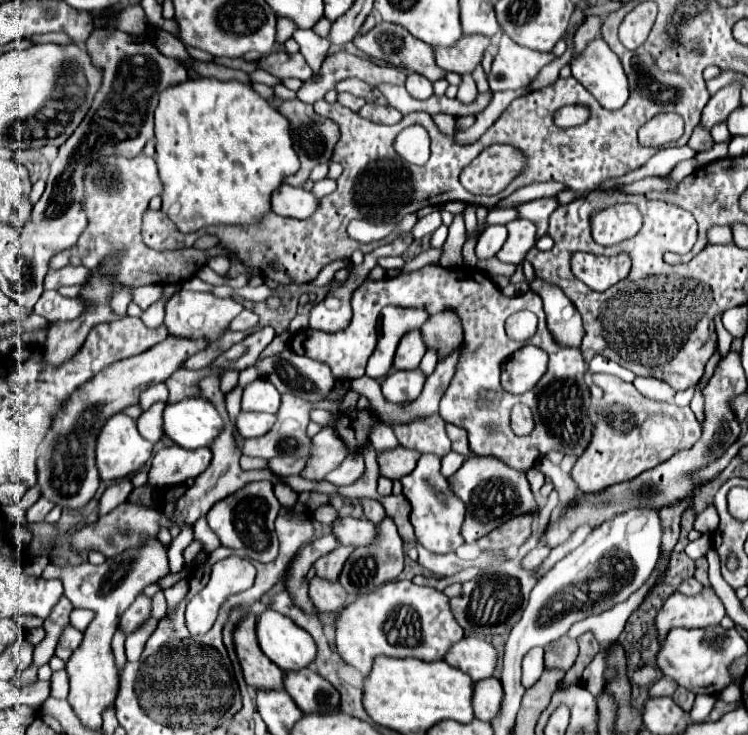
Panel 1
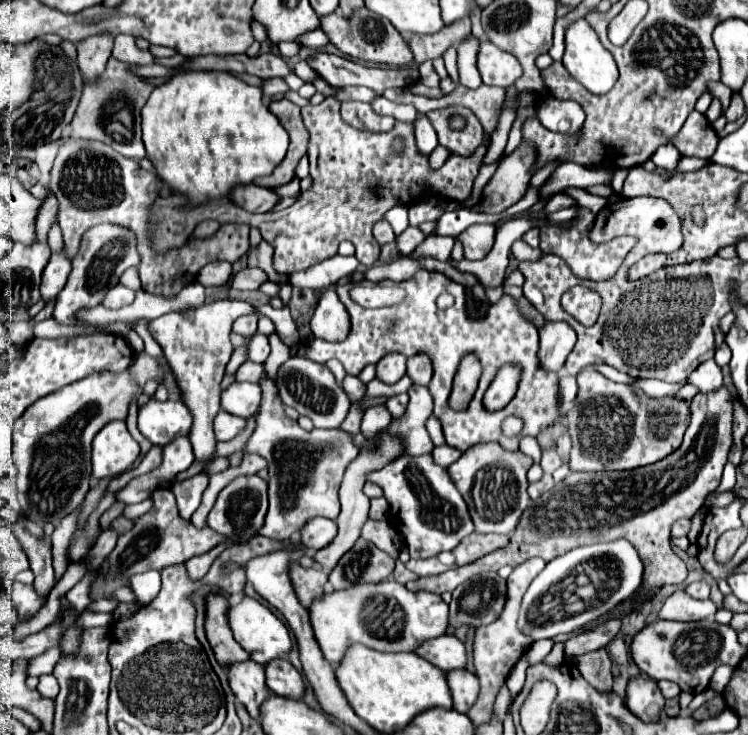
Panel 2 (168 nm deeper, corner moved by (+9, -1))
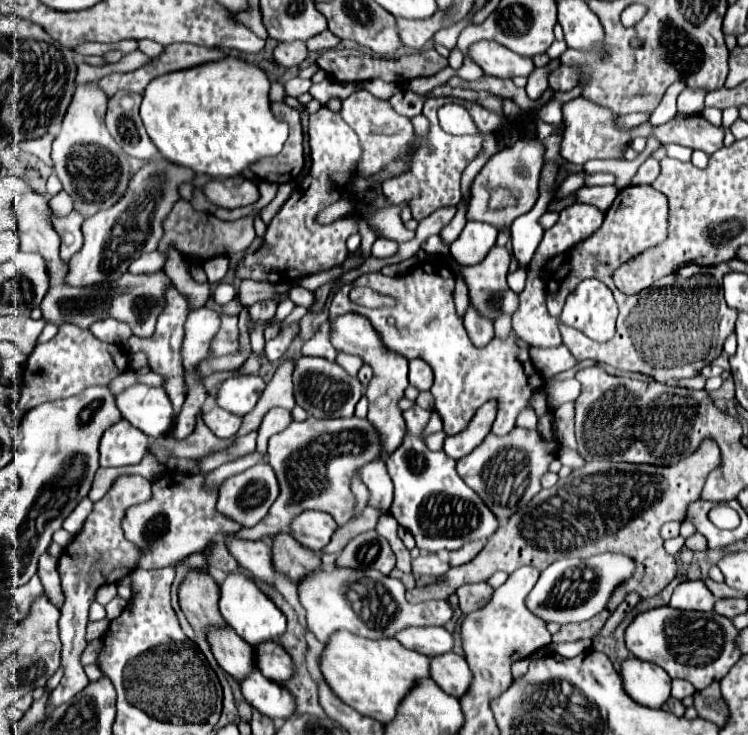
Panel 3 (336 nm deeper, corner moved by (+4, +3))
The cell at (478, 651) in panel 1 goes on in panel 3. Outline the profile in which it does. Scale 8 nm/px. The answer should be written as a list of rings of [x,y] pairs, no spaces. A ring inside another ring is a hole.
[[[406,628],[396,634],[398,642],[410,650],[426,654],[430,658],[452,652],[454,638],[446,628]]]

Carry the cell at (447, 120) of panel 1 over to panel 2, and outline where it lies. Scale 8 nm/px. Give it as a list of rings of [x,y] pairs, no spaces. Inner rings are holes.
[[[417,116],[417,120],[413,122],[413,128],[415,128],[417,150],[423,156],[429,156],[433,152],[433,148],[437,146],[437,134],[435,134],[433,126],[429,126],[429,120],[425,116]]]

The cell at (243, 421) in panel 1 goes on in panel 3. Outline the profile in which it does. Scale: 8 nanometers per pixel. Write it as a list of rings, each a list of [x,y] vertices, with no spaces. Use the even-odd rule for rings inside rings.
[[[214,406],[212,410],[208,410],[208,412],[204,414],[204,422],[206,422],[206,426],[208,426],[218,438],[232,438],[232,436],[238,432],[240,424],[242,424],[242,420],[240,420],[238,416],[234,416],[234,414],[228,412],[228,410],[222,410],[220,406]]]

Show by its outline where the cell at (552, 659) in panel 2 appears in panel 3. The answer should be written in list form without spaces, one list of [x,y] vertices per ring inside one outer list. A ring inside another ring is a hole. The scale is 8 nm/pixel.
[[[704,438],[694,454],[682,458],[674,466],[588,460],[584,466],[572,470],[570,476],[560,478],[550,490],[538,492],[522,510],[512,514],[506,524],[500,524],[500,528],[488,538],[486,546],[472,562],[450,568],[444,574],[444,580],[436,580],[424,588],[408,590],[406,598],[410,602],[424,602],[430,598],[446,600],[456,592],[458,586],[484,582],[498,570],[510,574],[524,564],[532,564],[538,570],[544,570],[562,556],[590,558],[592,554],[606,550],[624,552],[636,560],[634,576],[614,590],[608,606],[598,616],[582,624],[562,626],[560,632],[552,636],[552,642],[560,644],[592,638],[626,598],[626,594],[636,592],[642,600],[646,600],[660,594],[676,578],[676,556],[664,550],[660,528],[670,520],[682,522],[686,518],[690,502],[700,500],[708,474],[720,464],[720,450],[712,438]]]

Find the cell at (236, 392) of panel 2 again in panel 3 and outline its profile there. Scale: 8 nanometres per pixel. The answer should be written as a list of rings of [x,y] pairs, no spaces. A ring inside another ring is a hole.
[[[232,376],[218,388],[216,404],[236,416],[246,416],[256,406],[264,386],[260,376]]]

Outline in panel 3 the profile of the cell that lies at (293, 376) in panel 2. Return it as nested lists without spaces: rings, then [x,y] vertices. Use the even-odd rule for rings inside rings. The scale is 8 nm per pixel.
[[[302,356],[296,362],[294,374],[294,398],[296,404],[302,406],[310,416],[314,418],[342,418],[342,416],[354,416],[354,406],[362,396],[362,384],[358,378],[352,378],[346,374],[342,366],[336,362],[330,362],[326,358],[312,358]],[[346,384],[346,390],[344,390]]]

